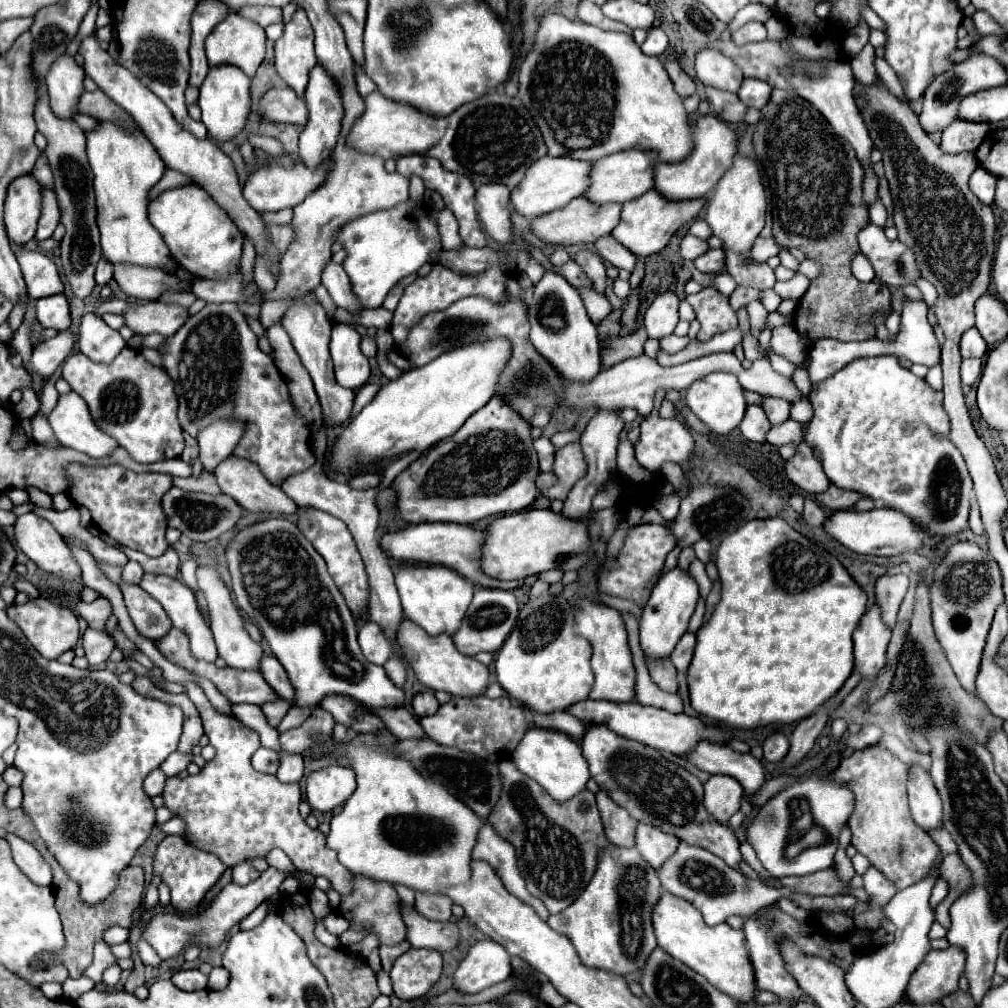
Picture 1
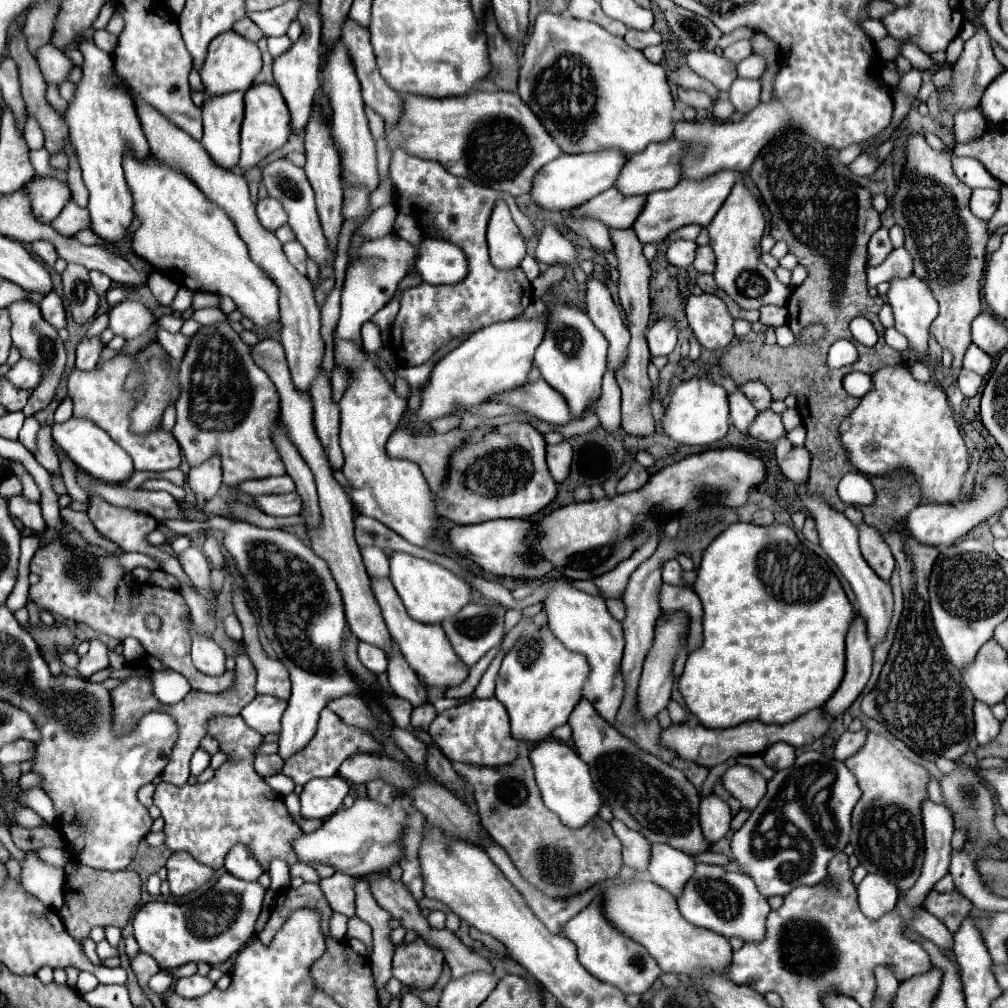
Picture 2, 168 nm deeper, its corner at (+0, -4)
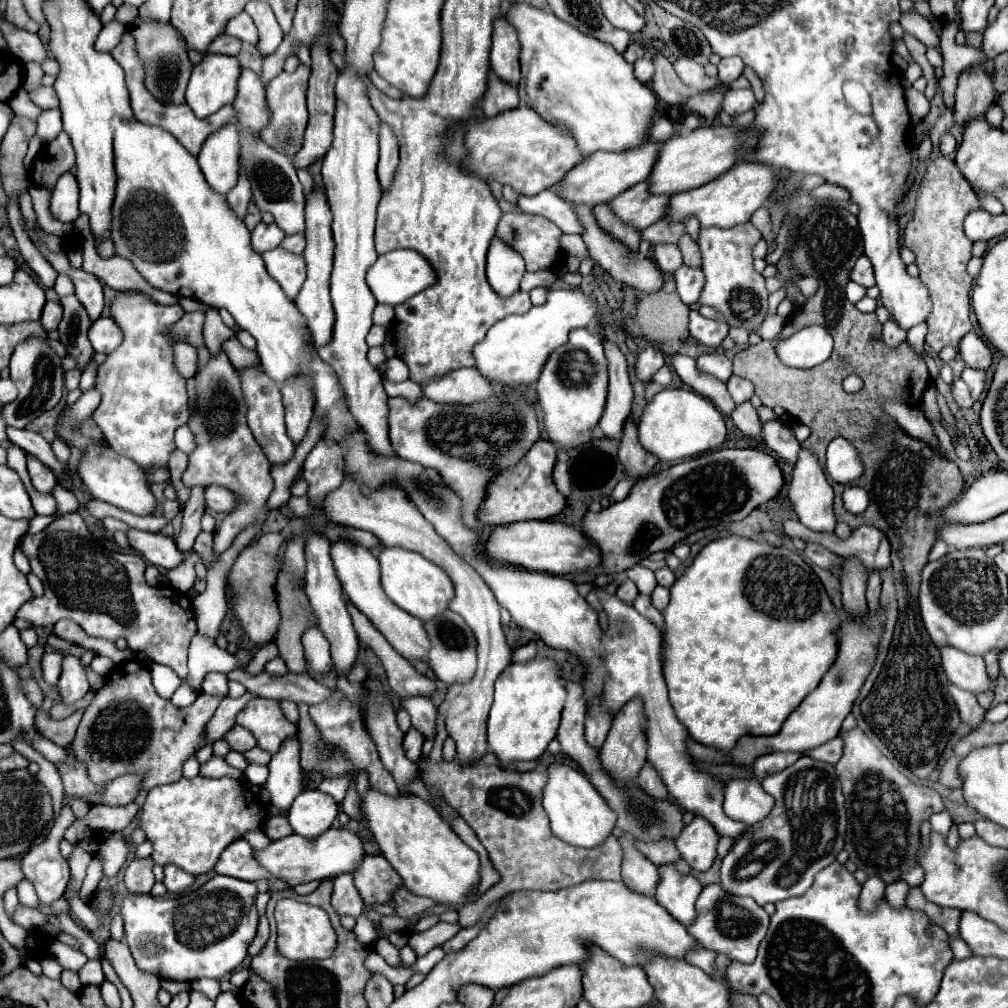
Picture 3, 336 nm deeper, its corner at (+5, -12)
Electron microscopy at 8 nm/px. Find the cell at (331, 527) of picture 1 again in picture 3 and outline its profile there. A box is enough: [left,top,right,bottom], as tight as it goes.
[238,366,296,464]

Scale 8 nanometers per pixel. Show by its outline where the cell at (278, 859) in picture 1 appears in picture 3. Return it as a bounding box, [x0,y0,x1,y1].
[246,830,270,850]

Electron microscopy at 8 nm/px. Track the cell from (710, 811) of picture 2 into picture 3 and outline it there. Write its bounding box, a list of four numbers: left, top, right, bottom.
[674,818,718,872]

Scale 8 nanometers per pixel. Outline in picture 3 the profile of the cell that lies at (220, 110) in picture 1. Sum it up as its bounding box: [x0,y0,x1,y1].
[198,126,238,196]

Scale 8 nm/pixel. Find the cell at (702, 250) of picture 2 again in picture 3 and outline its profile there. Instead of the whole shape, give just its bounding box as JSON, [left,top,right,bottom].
[678,234,702,266]

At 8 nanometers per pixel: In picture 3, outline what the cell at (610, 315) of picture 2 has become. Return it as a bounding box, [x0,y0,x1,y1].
[600,342,632,438]

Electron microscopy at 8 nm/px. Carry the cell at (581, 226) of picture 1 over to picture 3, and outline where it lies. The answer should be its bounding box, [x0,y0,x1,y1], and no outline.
[610,182,670,230]

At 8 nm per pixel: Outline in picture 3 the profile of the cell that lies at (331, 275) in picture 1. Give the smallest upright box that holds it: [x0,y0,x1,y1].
[240,130,304,236]

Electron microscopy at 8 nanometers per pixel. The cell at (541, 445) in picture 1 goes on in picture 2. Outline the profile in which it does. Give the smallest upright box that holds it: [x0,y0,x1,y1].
[547,440,573,482]

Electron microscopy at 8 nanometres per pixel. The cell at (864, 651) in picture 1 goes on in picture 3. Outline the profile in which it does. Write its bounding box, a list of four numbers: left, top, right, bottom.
[788,448,836,532]

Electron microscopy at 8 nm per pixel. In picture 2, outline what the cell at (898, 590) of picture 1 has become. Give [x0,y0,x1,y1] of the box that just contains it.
[859,524,895,582]

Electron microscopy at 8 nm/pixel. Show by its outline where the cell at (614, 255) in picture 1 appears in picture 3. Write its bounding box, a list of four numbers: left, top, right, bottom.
[518,188,582,234]

